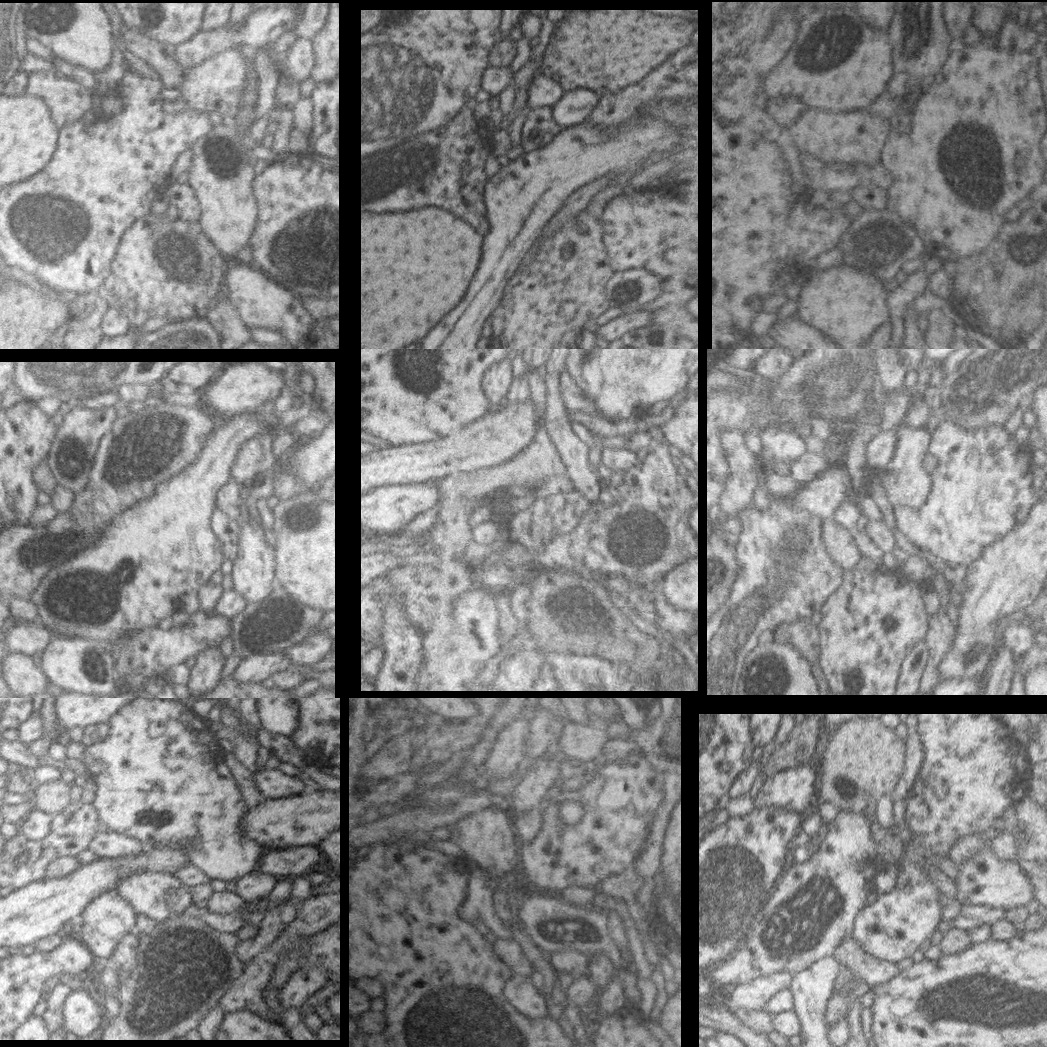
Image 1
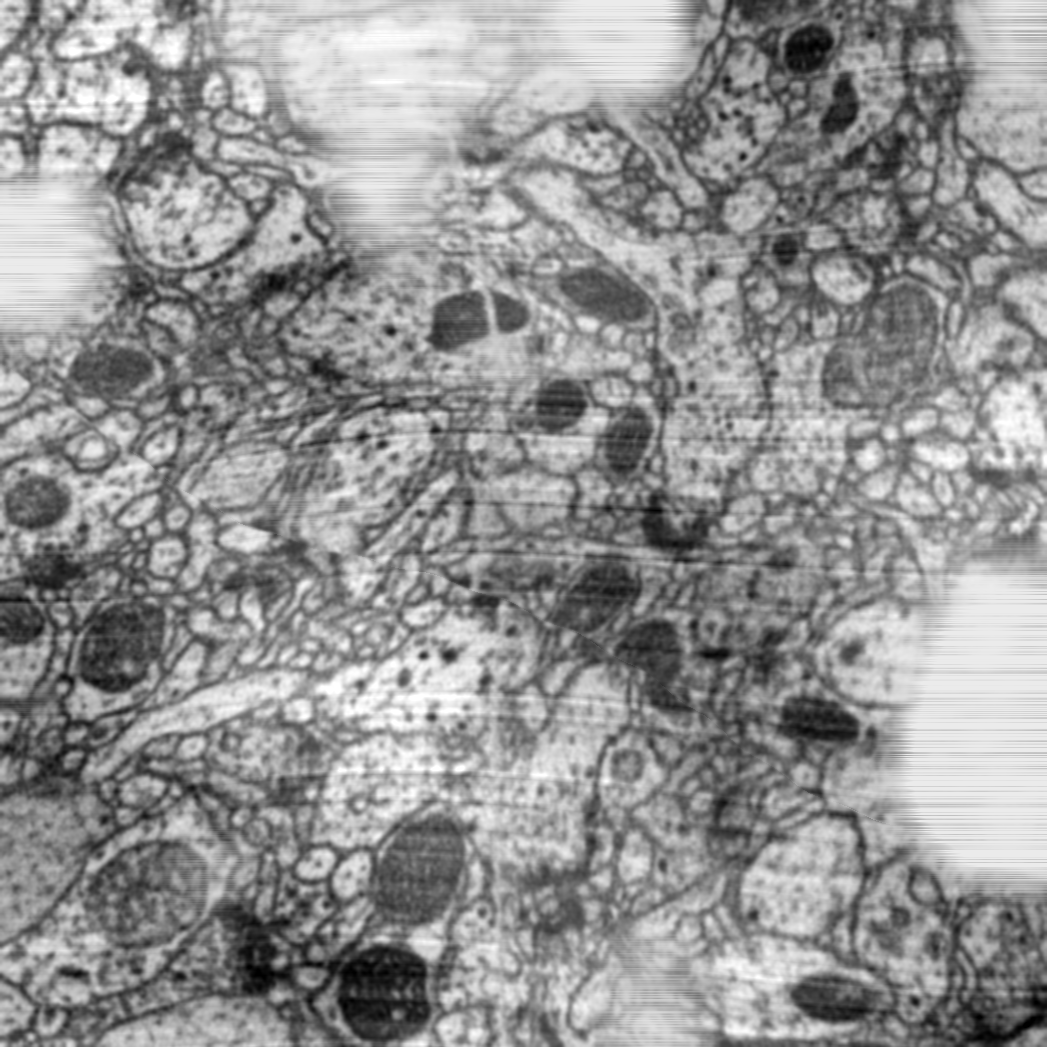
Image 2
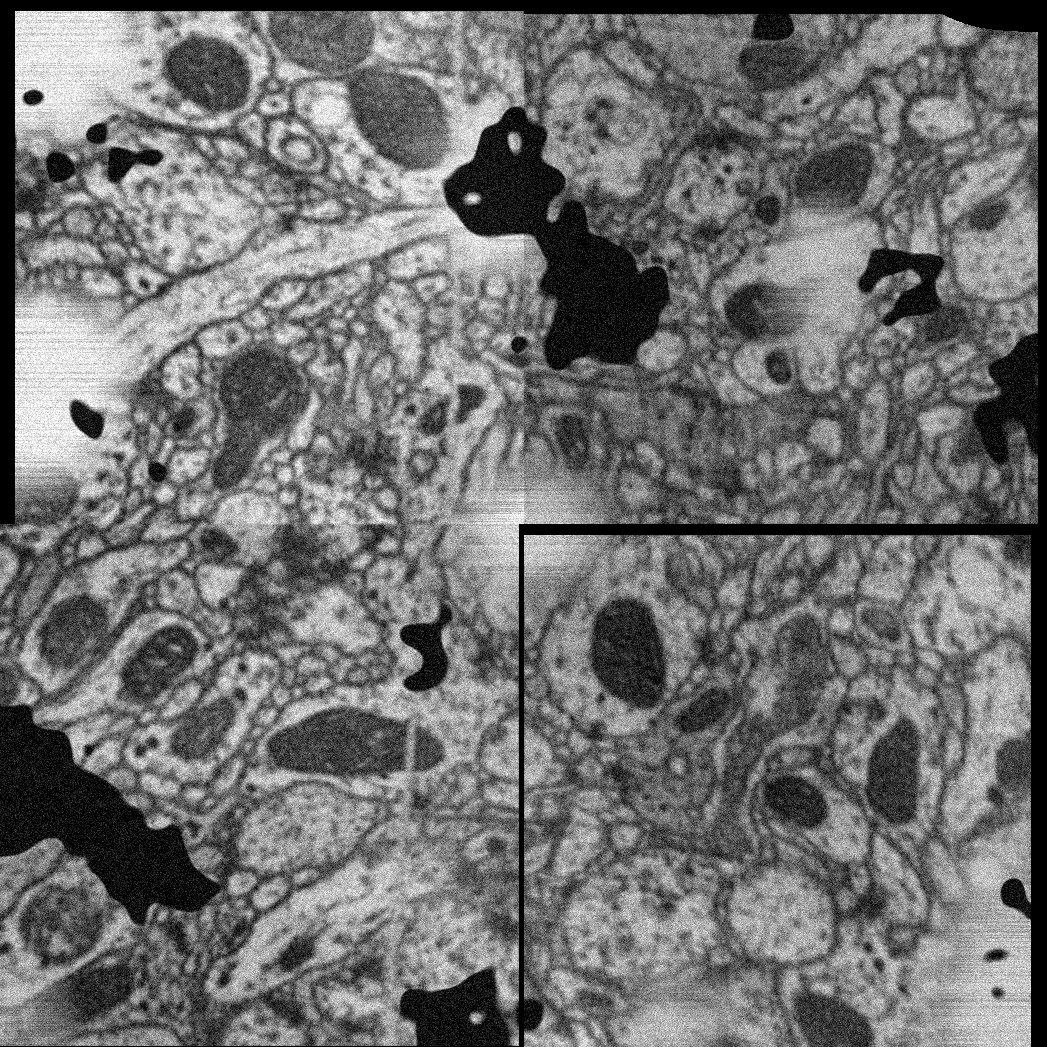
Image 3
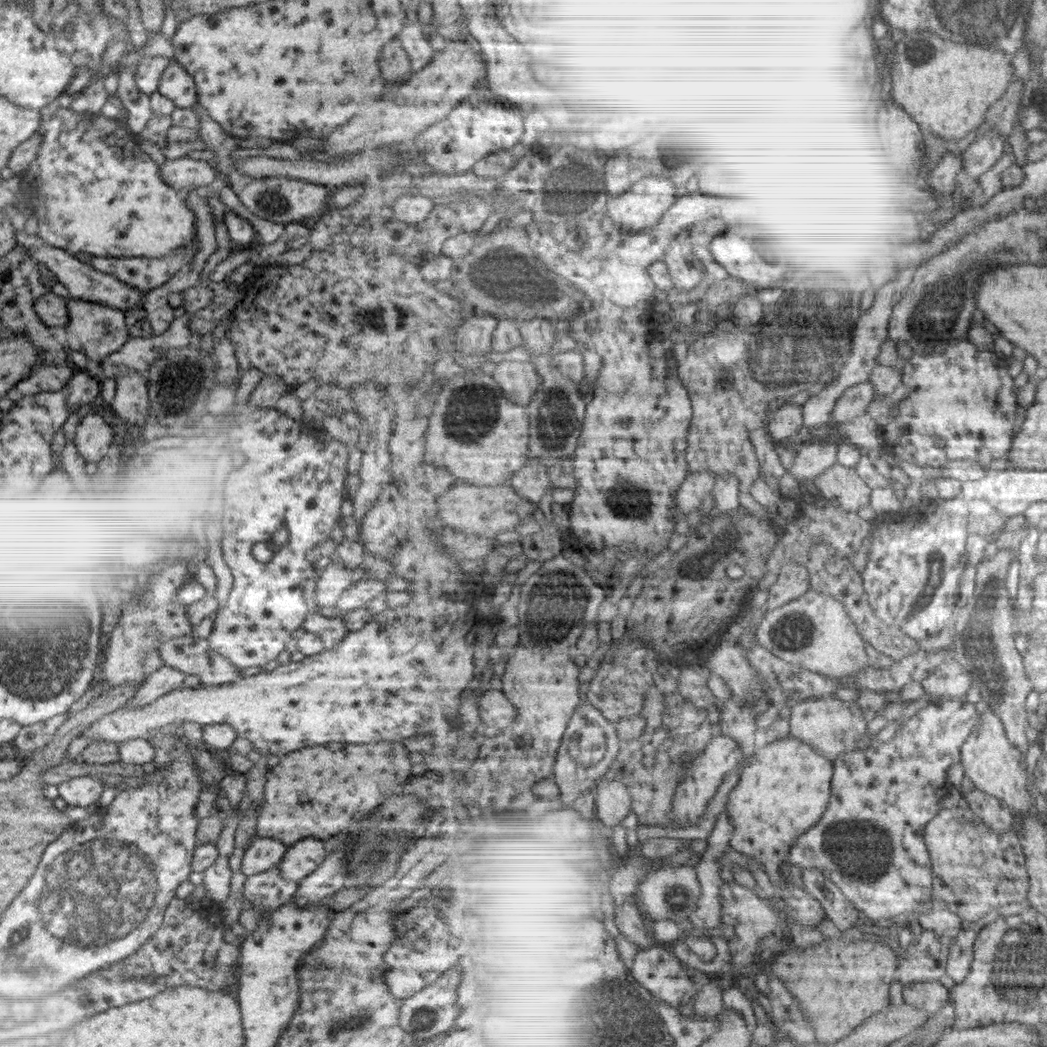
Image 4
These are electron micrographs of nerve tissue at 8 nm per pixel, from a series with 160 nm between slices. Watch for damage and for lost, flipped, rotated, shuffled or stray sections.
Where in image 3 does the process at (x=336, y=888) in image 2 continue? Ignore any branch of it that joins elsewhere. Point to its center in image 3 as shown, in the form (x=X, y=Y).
(x=272, y=891)

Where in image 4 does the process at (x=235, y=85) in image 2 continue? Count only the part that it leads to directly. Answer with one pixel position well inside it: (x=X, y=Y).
(x=175, y=84)

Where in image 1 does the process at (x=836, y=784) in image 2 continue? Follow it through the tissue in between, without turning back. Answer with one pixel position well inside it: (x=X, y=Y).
(x=70, y=100)

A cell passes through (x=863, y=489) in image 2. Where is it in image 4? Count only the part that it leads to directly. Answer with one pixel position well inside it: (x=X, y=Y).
(x=812, y=461)

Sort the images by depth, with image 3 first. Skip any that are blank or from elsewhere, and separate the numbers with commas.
3, 1, 4, 2

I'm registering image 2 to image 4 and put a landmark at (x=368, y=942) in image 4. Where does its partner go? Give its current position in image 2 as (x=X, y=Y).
(x=419, y=958)

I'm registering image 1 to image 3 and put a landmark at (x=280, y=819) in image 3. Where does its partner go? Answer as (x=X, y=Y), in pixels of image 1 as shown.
(x=592, y=30)

